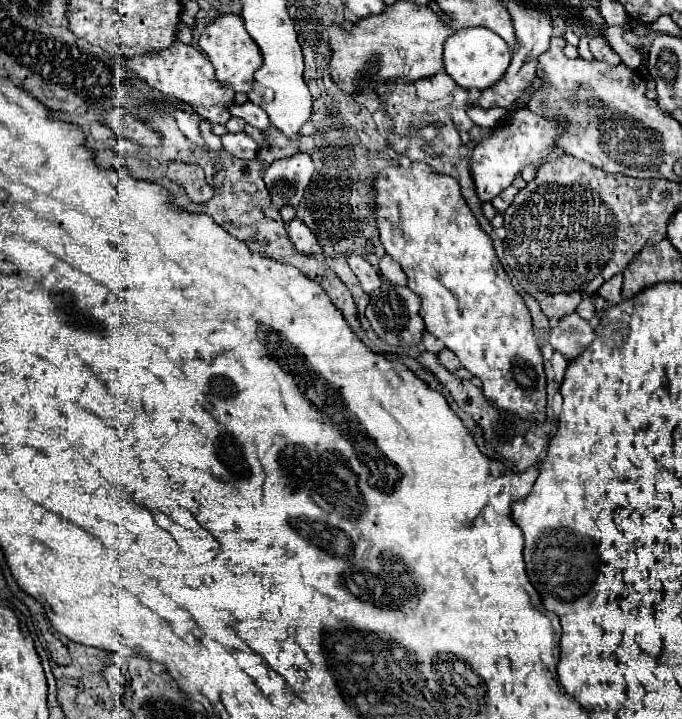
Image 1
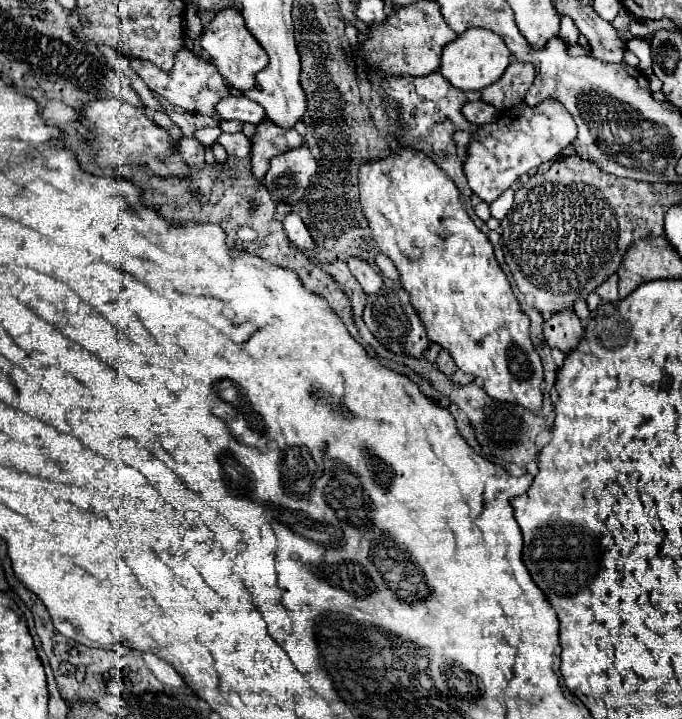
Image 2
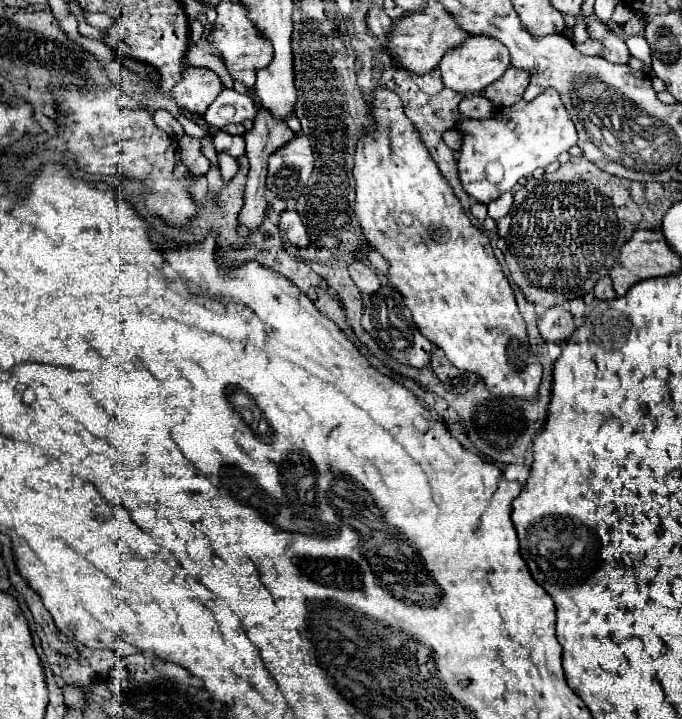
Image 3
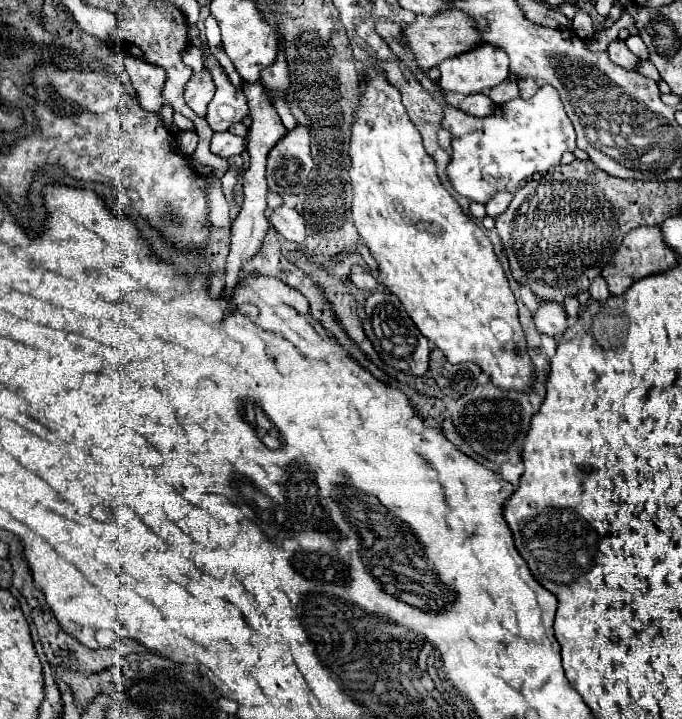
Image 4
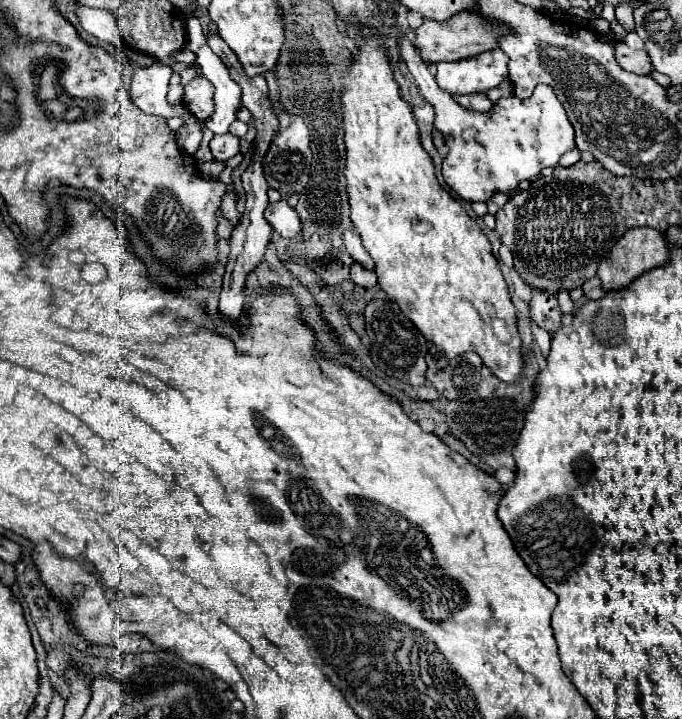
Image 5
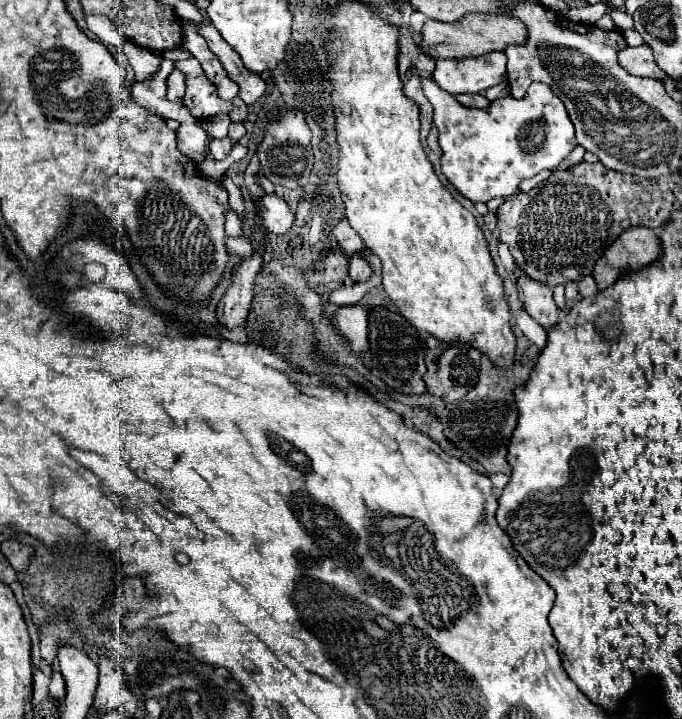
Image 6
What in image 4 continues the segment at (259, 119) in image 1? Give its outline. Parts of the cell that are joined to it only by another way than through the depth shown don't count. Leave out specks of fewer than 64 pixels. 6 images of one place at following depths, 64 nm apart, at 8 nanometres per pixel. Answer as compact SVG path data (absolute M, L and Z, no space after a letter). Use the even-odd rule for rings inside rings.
M202 48L202 50L206 54L206 68L212 72L212 78L216 84L216 94L208 106L206 120L214 132L224 132L228 130L230 124L242 122L246 116L250 116L248 102L242 90L238 90L222 72L216 58L210 56L210 50L208 48Z

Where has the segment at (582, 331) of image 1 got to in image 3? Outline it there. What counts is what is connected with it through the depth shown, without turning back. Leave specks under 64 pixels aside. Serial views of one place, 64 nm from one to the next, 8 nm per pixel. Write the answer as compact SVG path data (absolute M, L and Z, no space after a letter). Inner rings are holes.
M554 306L544 316L538 318L538 330L546 342L554 342L562 346L566 338L574 334L576 324L574 324L572 314L564 306Z

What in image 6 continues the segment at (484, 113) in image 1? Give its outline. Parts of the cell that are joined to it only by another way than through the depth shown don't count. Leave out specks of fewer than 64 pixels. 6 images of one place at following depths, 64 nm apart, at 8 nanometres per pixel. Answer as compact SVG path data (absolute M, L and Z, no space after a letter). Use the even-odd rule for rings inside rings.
M460 94L456 96L456 100L468 108L486 108L490 104L484 94Z

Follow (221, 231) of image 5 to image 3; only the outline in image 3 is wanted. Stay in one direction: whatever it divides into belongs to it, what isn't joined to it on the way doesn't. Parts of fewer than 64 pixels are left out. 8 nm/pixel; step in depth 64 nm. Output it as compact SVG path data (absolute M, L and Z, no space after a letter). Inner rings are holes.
M211 164L209 171L206 174L206 179L208 182L209 192L216 196L224 185L221 178L220 168L214 164Z

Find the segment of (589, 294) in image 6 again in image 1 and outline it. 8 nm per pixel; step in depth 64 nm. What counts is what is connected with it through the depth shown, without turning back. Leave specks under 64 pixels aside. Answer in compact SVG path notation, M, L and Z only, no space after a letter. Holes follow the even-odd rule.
M616 274L614 278L610 278L610 282L604 282L598 290L598 294L602 298L606 298L610 304L618 304L622 302L622 296L620 296L620 290L622 290L622 274Z

